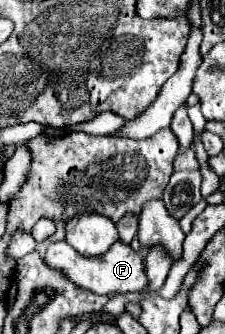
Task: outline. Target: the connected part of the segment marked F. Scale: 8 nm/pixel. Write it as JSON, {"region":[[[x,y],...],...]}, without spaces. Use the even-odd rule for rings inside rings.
{"region":[[[64,241],[50,243],[44,259],[52,269],[60,269],[66,273],[74,285],[88,289],[96,295],[108,295],[108,293],[124,293],[124,291],[142,291],[148,287],[148,277],[144,269],[144,259],[138,251],[134,251],[130,245],[124,245],[122,241],[116,241],[110,251],[102,257],[80,257],[72,247],[68,247]]]}

